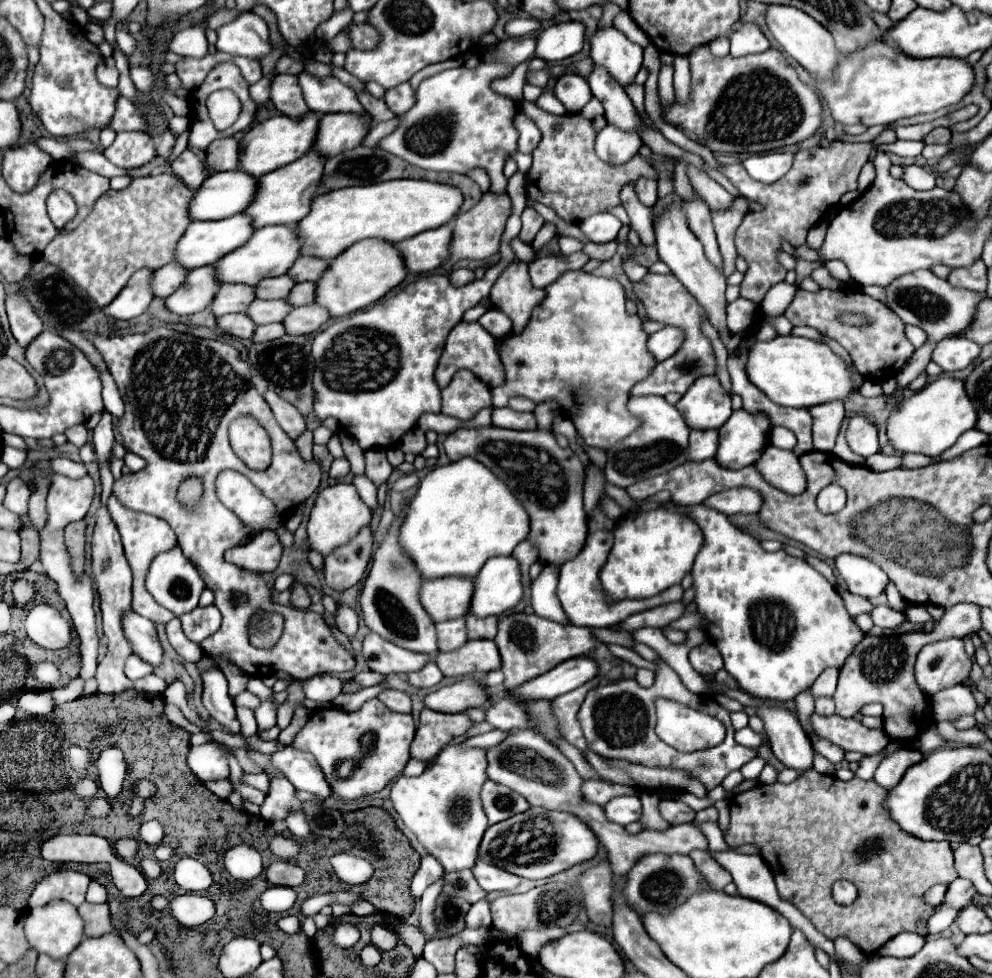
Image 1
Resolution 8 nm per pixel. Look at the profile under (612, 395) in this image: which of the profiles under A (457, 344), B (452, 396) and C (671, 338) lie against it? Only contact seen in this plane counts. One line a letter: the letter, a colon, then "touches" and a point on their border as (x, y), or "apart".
A: touches (501, 365)
B: touches (491, 396)
C: touches (649, 350)

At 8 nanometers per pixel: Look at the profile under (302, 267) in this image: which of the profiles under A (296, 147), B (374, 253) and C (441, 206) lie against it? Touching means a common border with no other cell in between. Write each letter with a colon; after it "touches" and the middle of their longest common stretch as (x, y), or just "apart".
A: apart
B: touches (324, 271)
C: touches (316, 256)

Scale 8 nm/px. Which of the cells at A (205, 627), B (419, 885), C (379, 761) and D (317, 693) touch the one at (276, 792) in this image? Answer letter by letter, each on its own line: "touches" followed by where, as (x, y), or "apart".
A: apart
B: apart
C: apart
D: apart

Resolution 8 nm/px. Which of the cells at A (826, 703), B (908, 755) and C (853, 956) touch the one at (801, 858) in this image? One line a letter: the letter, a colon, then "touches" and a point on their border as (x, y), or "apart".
A: apart
B: touches (879, 784)
C: touches (851, 943)

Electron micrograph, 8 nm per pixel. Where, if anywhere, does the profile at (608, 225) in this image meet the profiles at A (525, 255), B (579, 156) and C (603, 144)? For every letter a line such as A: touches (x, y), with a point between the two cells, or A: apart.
A: apart
B: touches (591, 215)
C: apart

